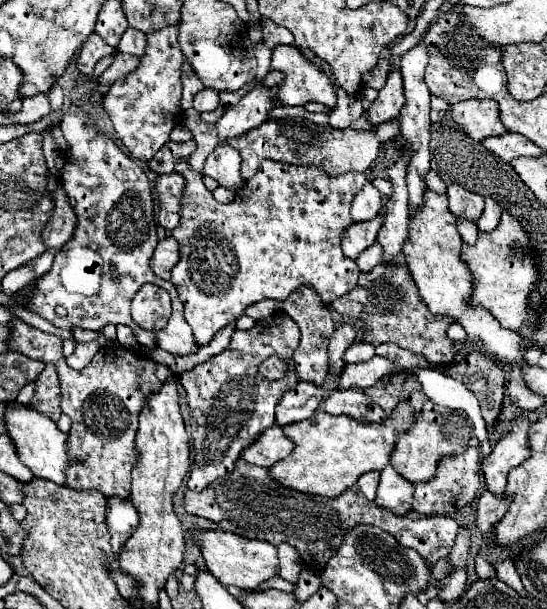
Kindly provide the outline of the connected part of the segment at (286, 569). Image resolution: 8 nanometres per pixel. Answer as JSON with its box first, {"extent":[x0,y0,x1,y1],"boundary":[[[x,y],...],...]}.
{"extent":[277,542,303,582],"boundary":[[[283,542],[283,546],[279,546],[279,570],[277,574],[285,580],[297,582],[295,578],[299,578],[299,572],[303,566],[299,566],[299,554],[295,554],[295,550],[291,550],[291,546],[287,546]]]}

